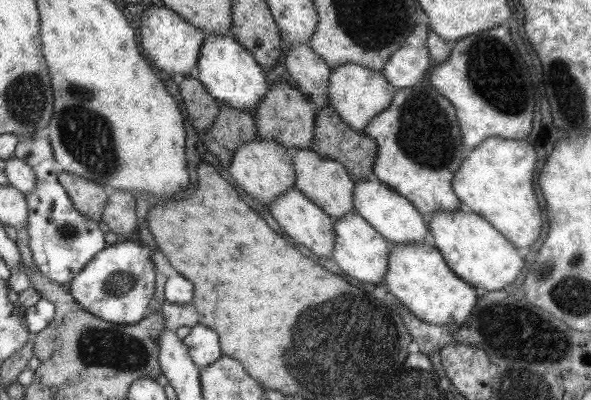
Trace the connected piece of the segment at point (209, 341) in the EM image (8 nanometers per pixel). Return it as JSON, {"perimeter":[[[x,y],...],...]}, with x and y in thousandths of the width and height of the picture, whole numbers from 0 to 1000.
{"perimeter":[[[335,808],[320,830],[306,855],[316,868],[316,890],[337,930],[377,890],[362,825]]]}

